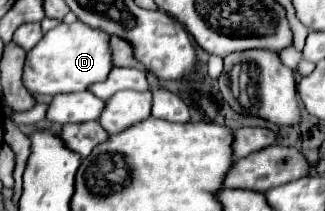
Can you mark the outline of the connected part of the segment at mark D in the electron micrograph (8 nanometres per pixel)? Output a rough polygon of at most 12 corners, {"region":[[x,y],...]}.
{"region":[[60,22],[28,52],[36,96],[82,92],[114,62],[110,34]]}

